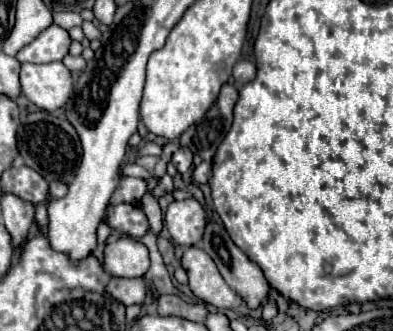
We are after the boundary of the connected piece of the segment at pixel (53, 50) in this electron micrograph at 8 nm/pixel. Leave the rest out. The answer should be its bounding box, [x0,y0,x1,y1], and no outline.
[17,25,71,63]

